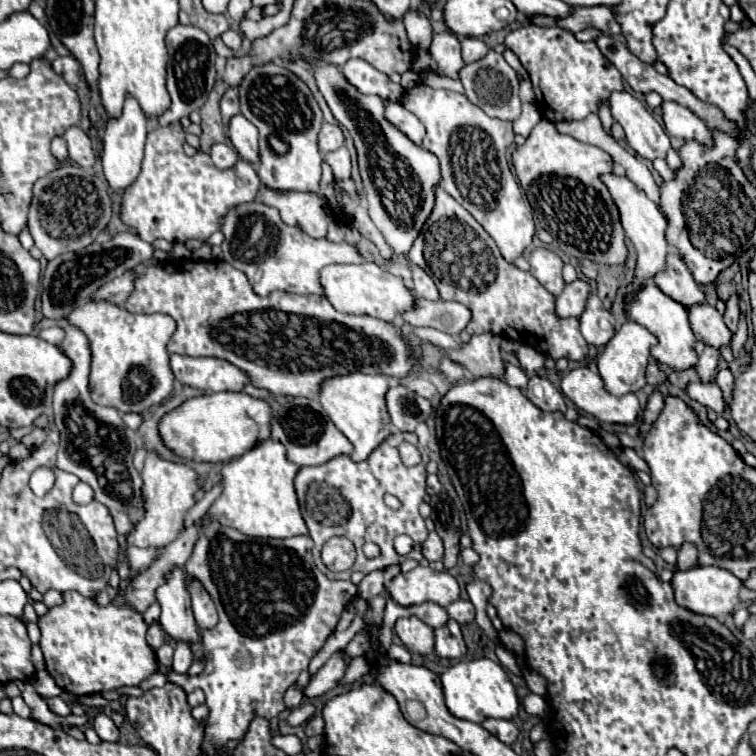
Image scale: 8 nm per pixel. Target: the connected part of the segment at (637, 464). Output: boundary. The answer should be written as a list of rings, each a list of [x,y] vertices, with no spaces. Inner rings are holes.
[[[622,448],[622,451],[618,455],[619,460],[629,468],[637,471],[645,471],[649,473],[649,467],[647,463],[631,448]]]

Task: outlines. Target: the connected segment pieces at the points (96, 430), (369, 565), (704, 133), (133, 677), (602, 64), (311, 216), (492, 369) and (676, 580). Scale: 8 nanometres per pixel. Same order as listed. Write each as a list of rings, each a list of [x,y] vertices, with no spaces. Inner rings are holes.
[[[66,320],[54,324],[66,330],[66,340],[60,344],[60,348],[74,362],[74,370],[70,372],[70,376],[58,382],[54,388],[54,422],[62,438],[58,450],[58,468],[90,484],[94,490],[94,498],[110,508],[118,534],[128,534],[134,528],[134,522],[144,512],[140,492],[142,478],[132,466],[132,456],[138,448],[136,432],[124,424],[116,408],[106,408],[92,402],[88,392],[90,348],[86,336],[78,328],[70,326]]]
[[[392,434],[388,440],[384,440],[378,450],[370,454],[368,460],[364,462],[352,462],[348,456],[336,456],[328,460],[322,466],[304,466],[298,470],[294,484],[296,484],[296,494],[300,502],[300,510],[304,516],[304,522],[310,530],[310,536],[314,540],[314,562],[320,572],[324,572],[332,580],[344,580],[350,576],[350,572],[360,570],[364,574],[386,568],[390,564],[402,564],[408,558],[422,560],[422,542],[428,536],[424,518],[418,512],[418,506],[424,500],[426,494],[426,464],[428,464],[428,450],[418,444],[416,434]],[[402,442],[410,442],[418,448],[422,448],[422,462],[418,466],[404,466],[398,446]],[[384,494],[394,494],[402,502],[400,510],[390,510],[384,504]],[[398,534],[408,534],[414,540],[414,550],[408,556],[400,556],[394,550],[394,538]],[[332,536],[346,536],[354,542],[358,558],[352,570],[348,572],[330,572],[322,560],[320,560],[320,550],[322,544],[332,538]],[[366,542],[374,542],[380,546],[380,556],[376,558],[366,558],[362,552],[362,546]]]
[[[672,100],[662,102],[662,120],[666,126],[666,132],[676,138],[684,140],[698,140],[704,144],[712,144],[712,132],[708,130],[690,108],[682,108],[682,104],[674,104]]]
[[[120,580],[118,596],[108,606],[100,606],[94,598],[84,598],[78,592],[62,592],[64,602],[38,618],[46,670],[62,690],[74,696],[86,696],[122,686],[138,686],[158,670],[156,652],[146,642],[148,624],[142,612],[134,612],[122,600],[122,592],[126,592],[130,580]]]
[[[514,28],[504,42],[524,64],[530,74],[536,108],[550,122],[582,120],[598,112],[598,102],[608,102],[610,92],[624,90],[622,76],[606,60],[594,42],[580,44],[572,32],[554,28]]]
[[[262,186],[260,200],[268,206],[278,208],[282,220],[288,226],[298,226],[310,238],[326,238],[328,224],[332,218],[328,206],[316,194],[308,194],[308,192],[280,194]]]
[[[478,334],[472,336],[462,350],[446,350],[452,360],[468,368],[476,376],[490,376],[504,380],[506,378],[506,364],[500,354],[500,338],[494,334]]]
[[[696,564],[688,570],[680,570],[676,568],[674,578],[672,578],[672,588],[676,594],[676,602],[696,614],[708,614],[708,616],[722,616],[732,612],[740,600],[738,600],[738,590],[740,590],[742,582],[732,574],[726,572],[726,568],[720,566],[704,566],[704,564]]]

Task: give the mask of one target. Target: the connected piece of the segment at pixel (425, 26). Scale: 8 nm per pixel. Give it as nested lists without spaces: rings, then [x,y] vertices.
[[[408,10],[404,16],[404,26],[408,40],[414,44],[414,48],[428,50],[428,46],[432,44],[432,26],[428,16],[416,10]]]

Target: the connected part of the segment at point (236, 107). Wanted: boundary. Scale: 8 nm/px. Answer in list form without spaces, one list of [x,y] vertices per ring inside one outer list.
[[[228,88],[222,98],[220,98],[220,112],[222,112],[222,120],[224,124],[240,112],[240,102],[238,102],[238,90],[236,88]]]

